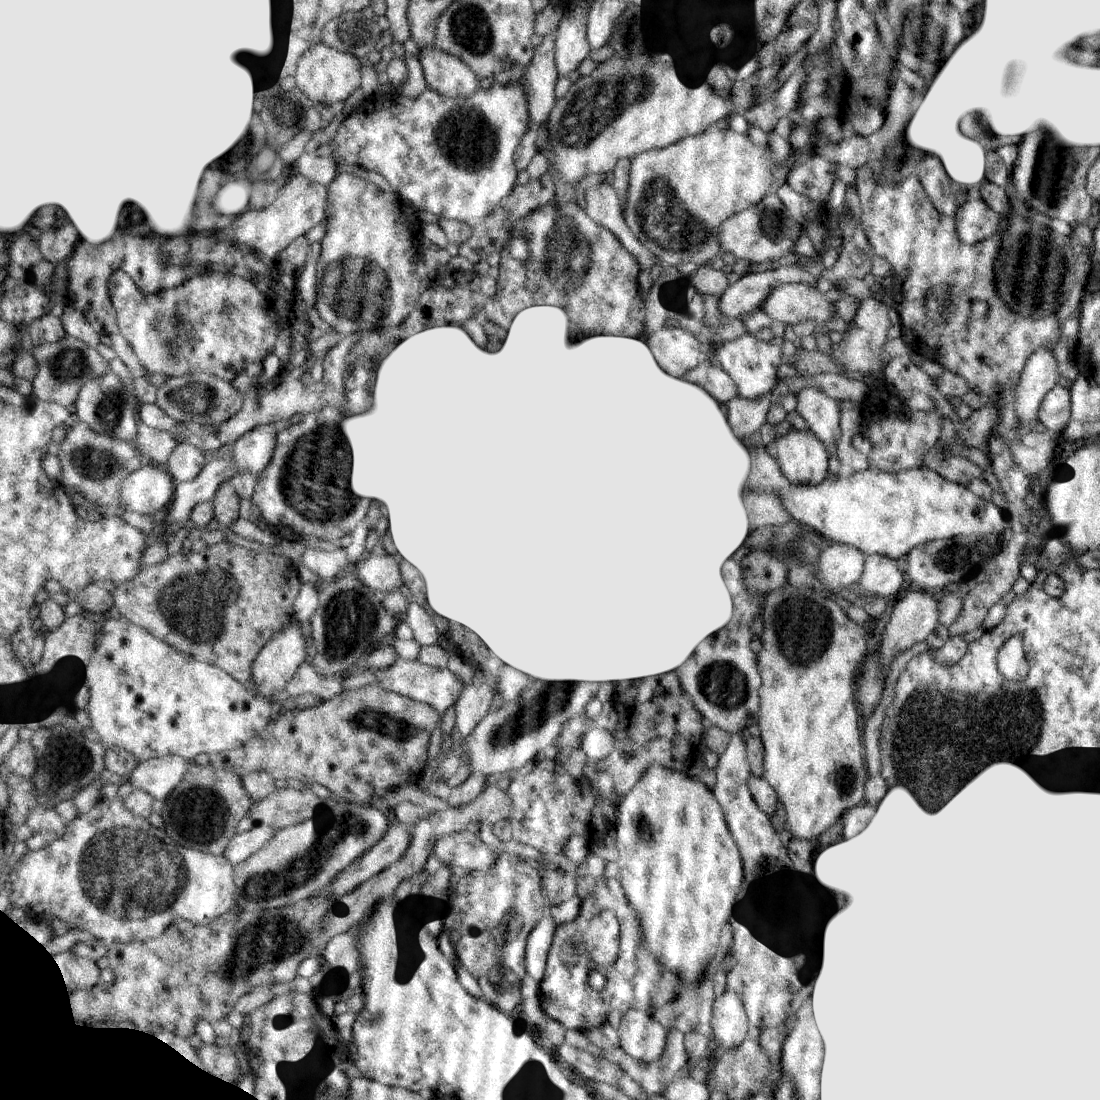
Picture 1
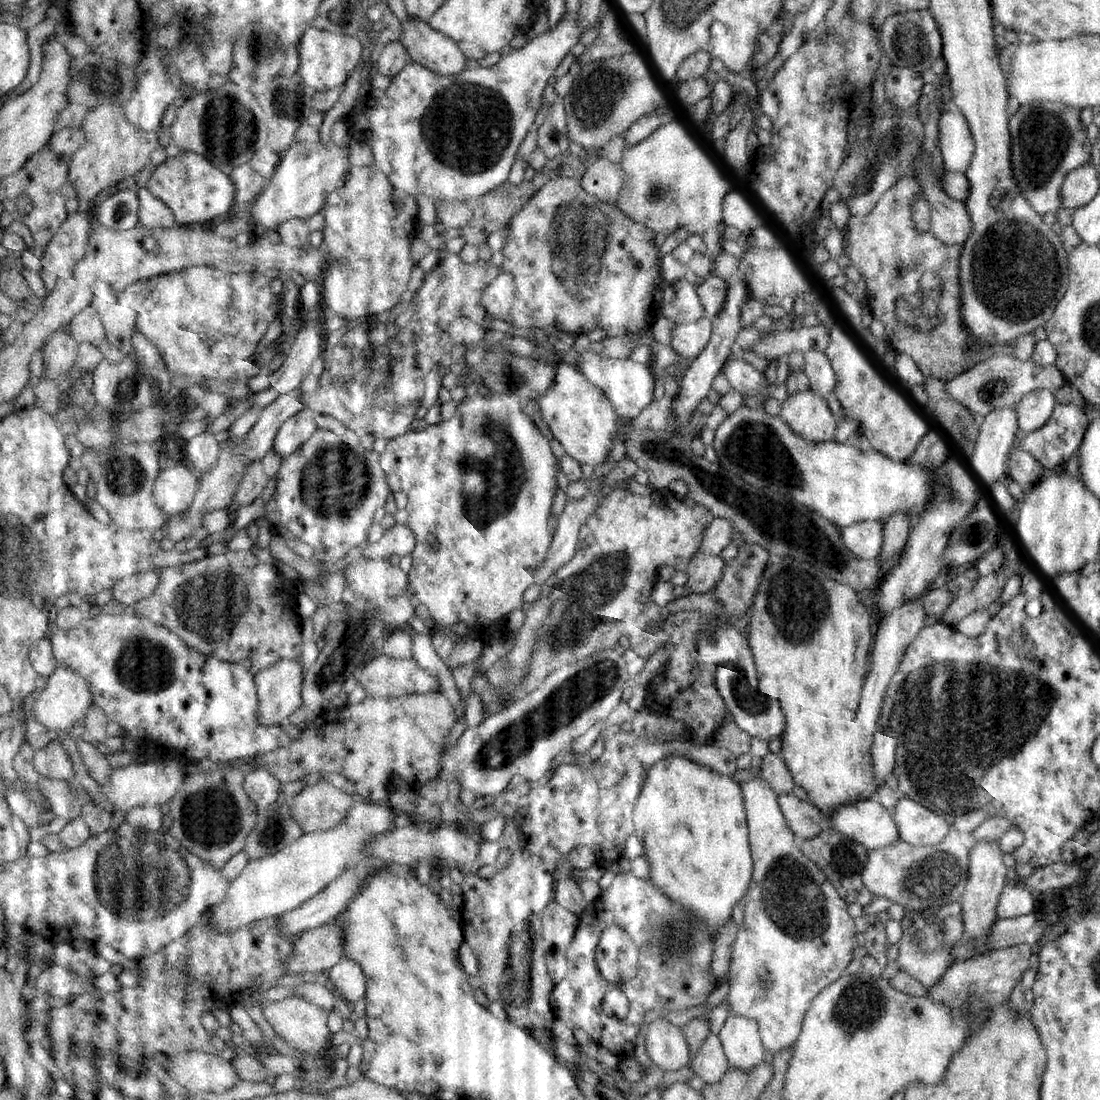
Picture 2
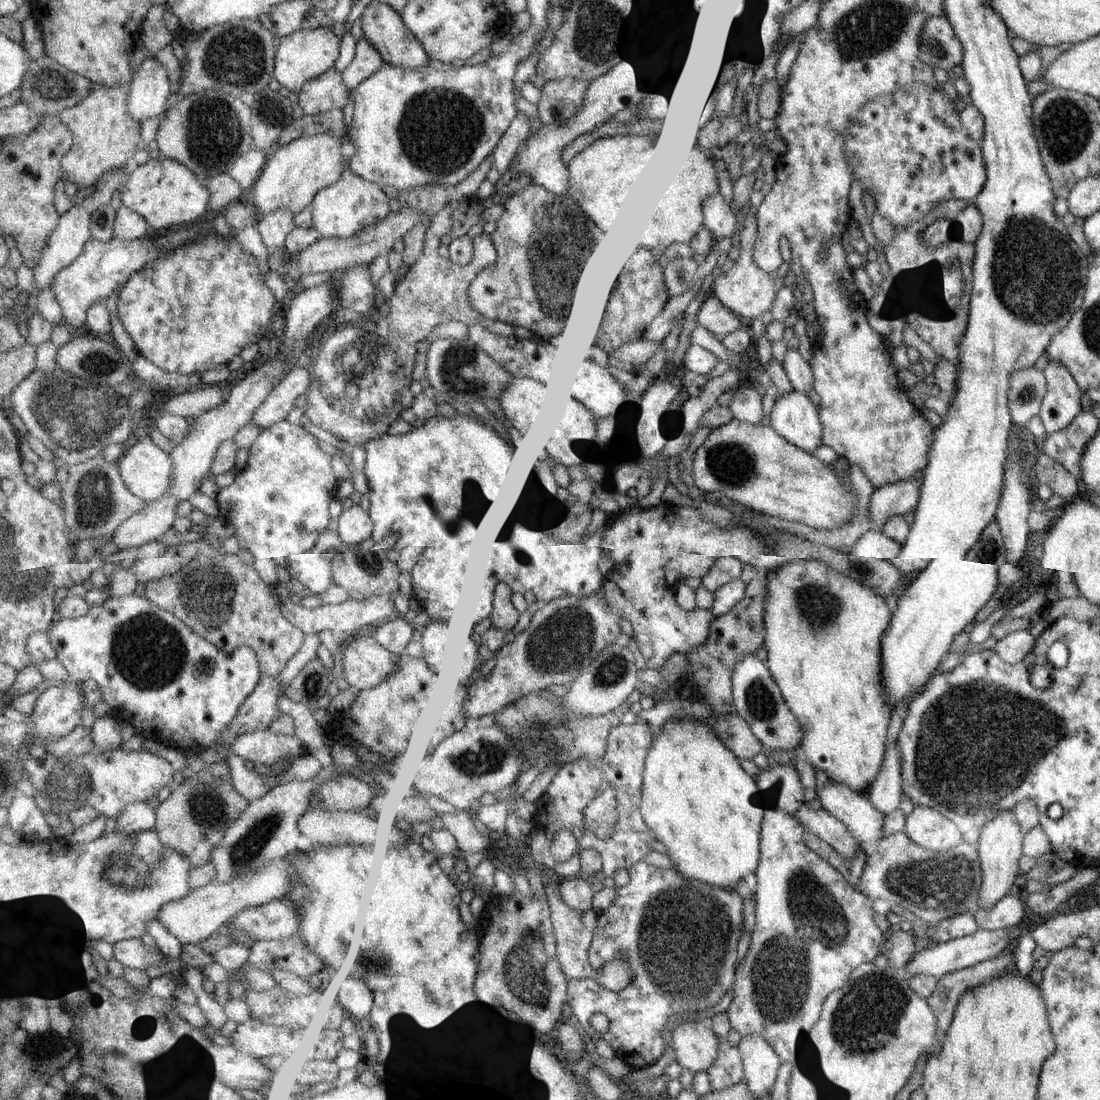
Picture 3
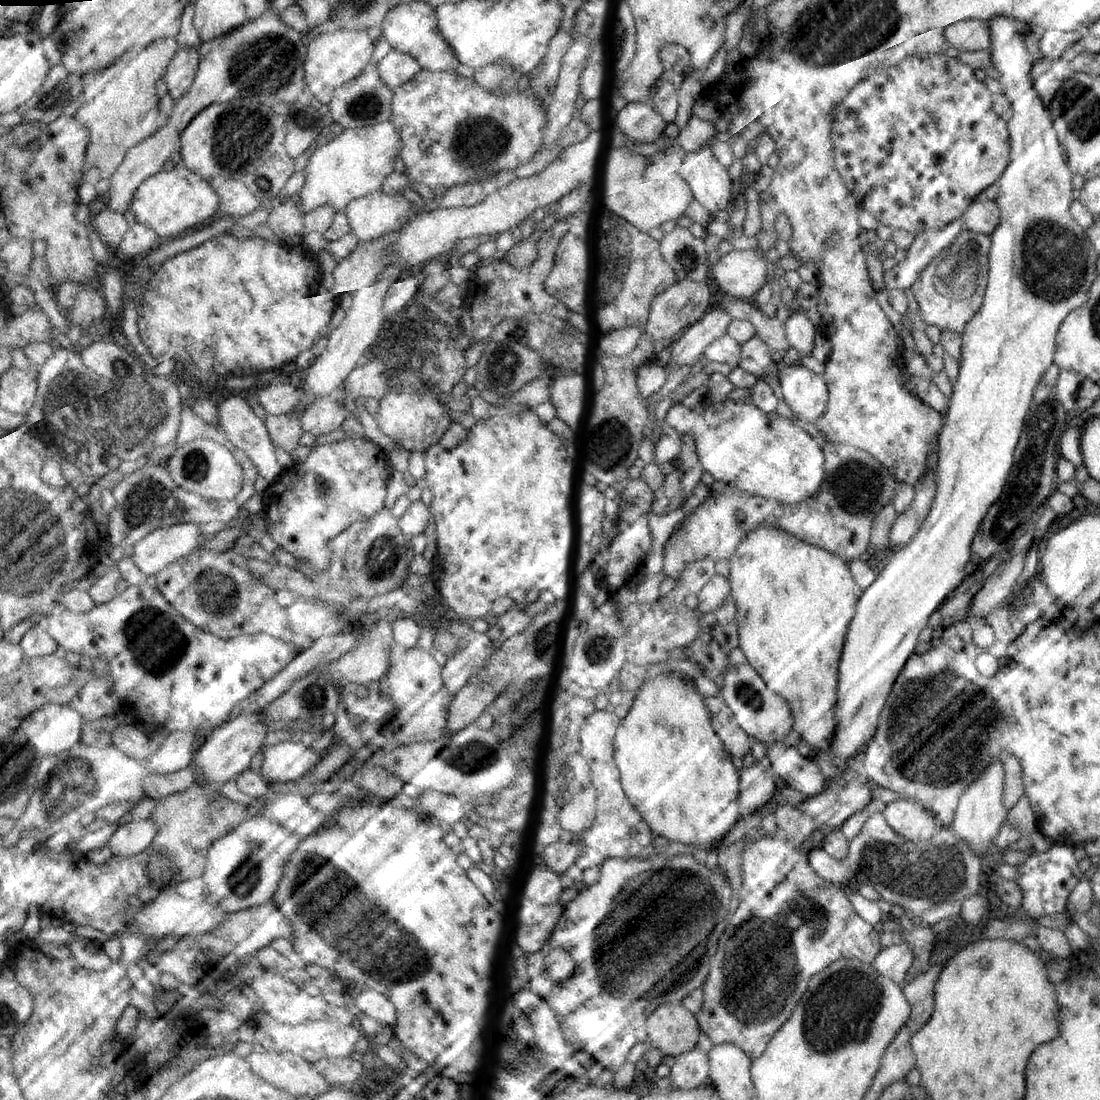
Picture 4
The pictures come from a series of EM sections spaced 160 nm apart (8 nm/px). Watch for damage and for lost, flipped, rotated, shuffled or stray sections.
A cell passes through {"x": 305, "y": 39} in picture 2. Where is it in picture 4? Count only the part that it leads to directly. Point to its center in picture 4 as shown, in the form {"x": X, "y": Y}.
{"x": 333, "y": 59}

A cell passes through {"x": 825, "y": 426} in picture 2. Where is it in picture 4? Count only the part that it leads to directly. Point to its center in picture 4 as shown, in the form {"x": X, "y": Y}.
{"x": 805, "y": 393}

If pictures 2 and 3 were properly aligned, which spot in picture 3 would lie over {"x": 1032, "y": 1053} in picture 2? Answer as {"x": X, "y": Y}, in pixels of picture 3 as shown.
{"x": 1034, "y": 1053}

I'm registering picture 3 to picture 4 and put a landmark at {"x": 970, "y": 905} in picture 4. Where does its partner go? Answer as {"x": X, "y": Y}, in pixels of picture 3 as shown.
{"x": 987, "y": 915}

